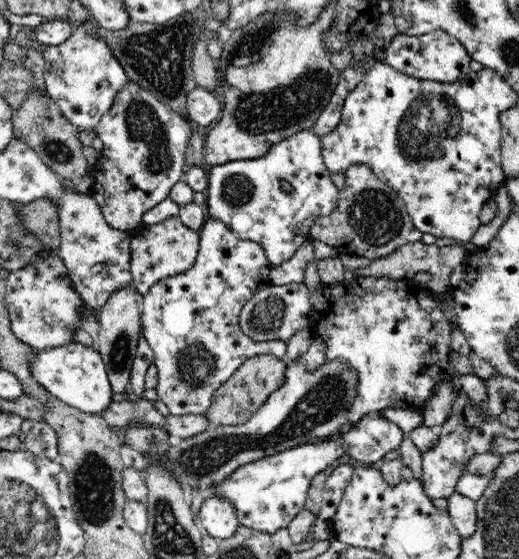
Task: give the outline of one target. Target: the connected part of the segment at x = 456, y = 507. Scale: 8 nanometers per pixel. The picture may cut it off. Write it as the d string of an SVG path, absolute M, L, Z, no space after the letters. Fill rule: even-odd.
M455 491L448 496L447 502L447 512L457 532L463 539L469 538L477 524L476 501Z

